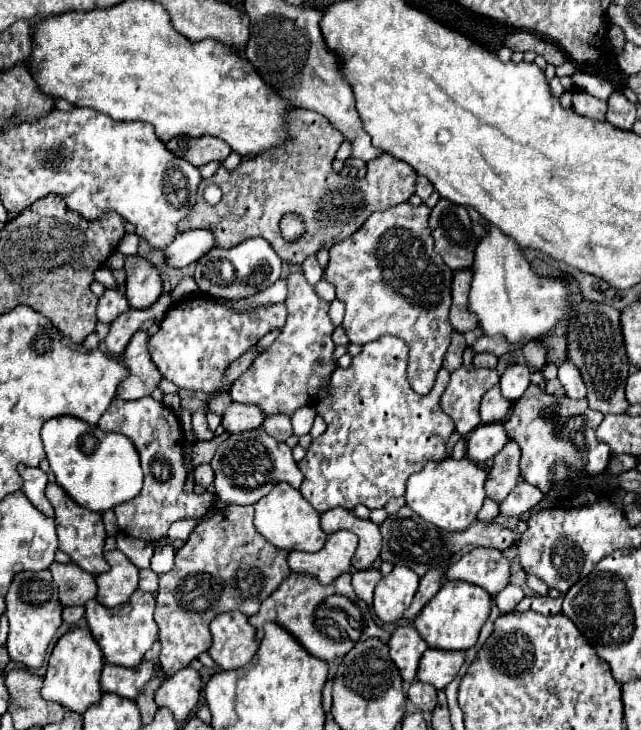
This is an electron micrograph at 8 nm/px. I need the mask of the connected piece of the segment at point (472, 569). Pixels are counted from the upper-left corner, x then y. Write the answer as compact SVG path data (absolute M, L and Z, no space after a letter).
M476 547L470 553L462 555L446 571L446 579L460 579L472 585L486 589L490 595L496 595L508 585L510 563L502 551Z

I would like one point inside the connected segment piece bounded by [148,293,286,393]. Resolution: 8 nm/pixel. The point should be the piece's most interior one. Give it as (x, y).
(200, 336)

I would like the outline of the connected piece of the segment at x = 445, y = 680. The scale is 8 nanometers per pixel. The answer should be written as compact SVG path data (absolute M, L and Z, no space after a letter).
M426 649L420 667L418 679L422 683L430 683L436 689L444 689L456 675L466 661L466 651L442 651L442 649Z

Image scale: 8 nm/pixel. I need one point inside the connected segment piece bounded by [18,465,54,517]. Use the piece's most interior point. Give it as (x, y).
(34, 479)

